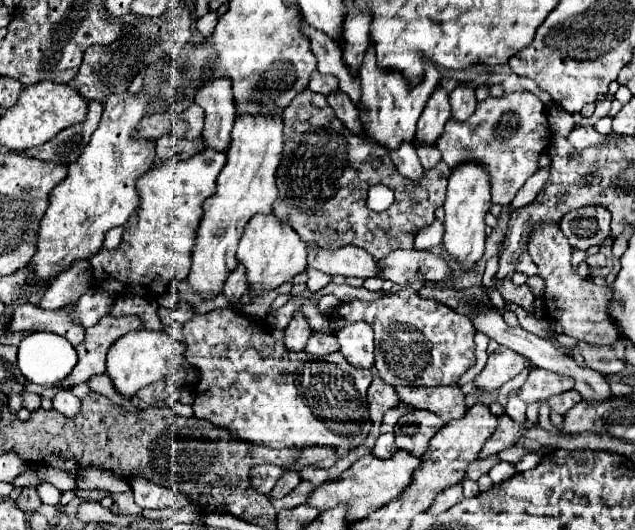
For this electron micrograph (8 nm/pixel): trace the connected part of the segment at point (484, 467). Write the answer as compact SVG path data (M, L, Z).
M492 455L492 457L488 457L488 459L476 459L474 463L470 463L470 467L466 469L466 475L464 475L464 479L472 479L472 481L478 481L478 477L480 475L484 475L484 473L488 473L496 463L498 463L500 459L496 457L496 455Z

